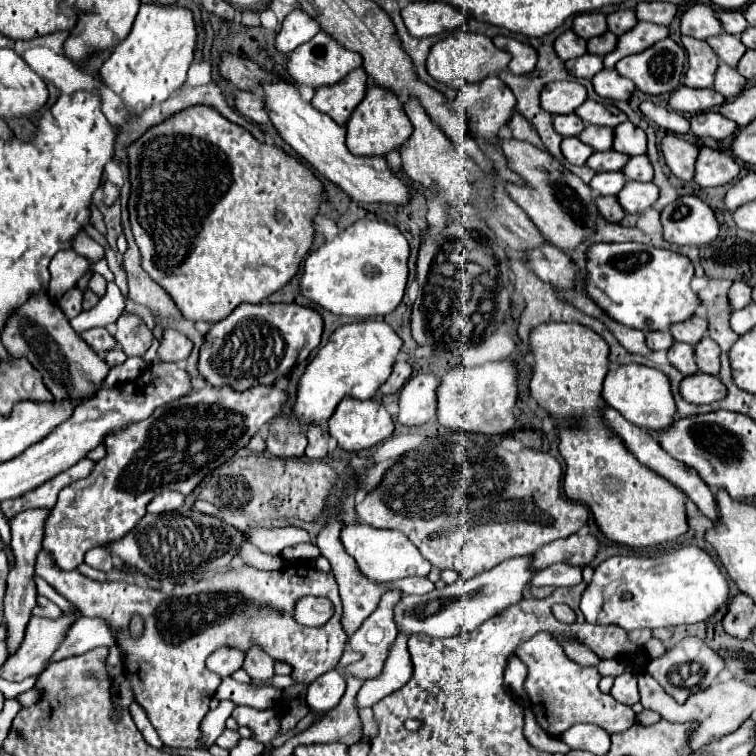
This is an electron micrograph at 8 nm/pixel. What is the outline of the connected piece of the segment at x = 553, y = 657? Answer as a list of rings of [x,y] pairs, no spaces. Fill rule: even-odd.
[[[536,634],[522,646],[518,646],[516,656],[528,666],[526,692],[532,700],[532,708],[538,724],[550,734],[560,736],[564,730],[578,722],[590,722],[606,732],[622,732],[636,722],[636,714],[630,706],[614,700],[612,694],[604,694],[598,686],[600,674],[596,668],[584,668],[574,664],[562,650],[562,646],[548,634]]]

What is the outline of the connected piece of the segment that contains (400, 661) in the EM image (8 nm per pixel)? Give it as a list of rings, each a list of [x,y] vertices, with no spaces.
[[[400,632],[388,652],[384,668],[378,676],[370,678],[364,682],[364,686],[360,688],[358,696],[356,696],[356,710],[360,712],[362,708],[372,706],[374,702],[378,702],[382,696],[388,696],[392,692],[396,692],[398,688],[402,688],[410,676],[412,676],[412,660],[410,660],[410,652],[408,652],[408,634]]]

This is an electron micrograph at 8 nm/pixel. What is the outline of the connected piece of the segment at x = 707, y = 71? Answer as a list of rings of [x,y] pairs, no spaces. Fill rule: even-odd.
[[[682,36],[682,46],[688,52],[688,70],[684,84],[690,88],[712,88],[718,68],[718,56],[706,40]]]

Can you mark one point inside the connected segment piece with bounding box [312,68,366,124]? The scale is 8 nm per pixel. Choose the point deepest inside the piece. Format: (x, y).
(338, 101)

